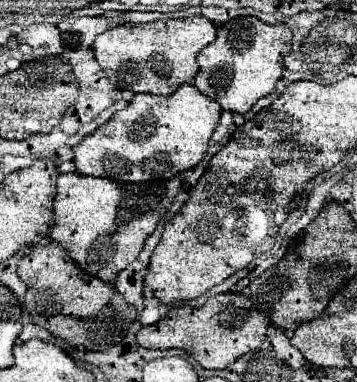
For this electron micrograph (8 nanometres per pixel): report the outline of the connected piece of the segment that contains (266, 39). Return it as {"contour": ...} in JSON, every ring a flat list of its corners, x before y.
{"contour":[[254,16,234,18,222,24,216,40,198,54,200,70,194,78,194,86,208,98,214,98,222,110,246,114,260,98,274,92,284,72,284,56,290,52,292,34,286,24,262,24]]}

